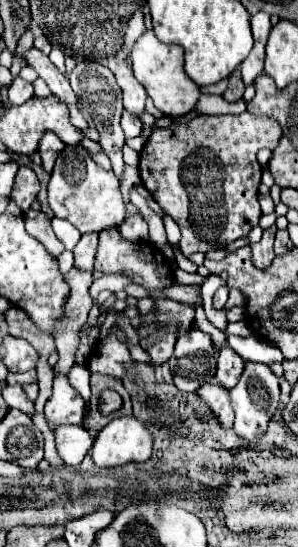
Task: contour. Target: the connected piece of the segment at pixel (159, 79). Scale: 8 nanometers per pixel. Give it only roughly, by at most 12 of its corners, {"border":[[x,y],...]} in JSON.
{"border":[[145,30],[133,44],[135,78],[167,116],[201,96],[183,50]]}

